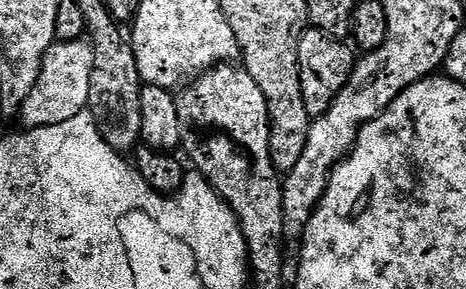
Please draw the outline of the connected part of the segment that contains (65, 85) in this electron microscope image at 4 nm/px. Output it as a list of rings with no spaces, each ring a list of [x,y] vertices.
[[[86,38],[51,44],[42,55],[42,69],[36,78],[36,86],[32,86],[32,94],[28,94],[20,109],[20,117],[27,129],[63,124],[68,118],[83,115],[88,102],[93,57],[94,45]]]

